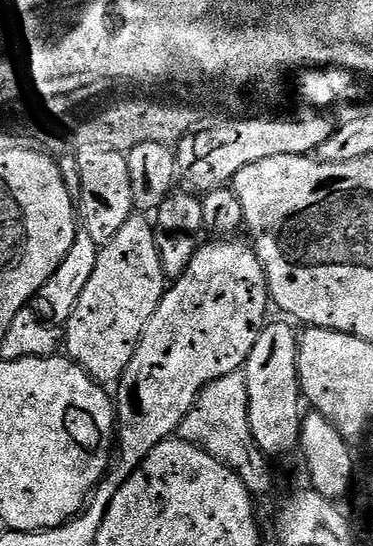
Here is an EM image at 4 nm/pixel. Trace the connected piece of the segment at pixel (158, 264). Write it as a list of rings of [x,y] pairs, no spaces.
[[[134,215],[119,227],[119,235],[111,239],[97,254],[95,275],[83,287],[83,295],[79,295],[79,303],[75,303],[75,311],[69,322],[63,327],[63,349],[70,361],[74,361],[94,381],[109,387],[120,382],[127,371],[131,359],[141,342],[147,323],[151,323],[151,315],[159,307],[167,288],[165,264],[161,262],[161,248],[157,245],[158,234],[155,225],[145,215]]]

